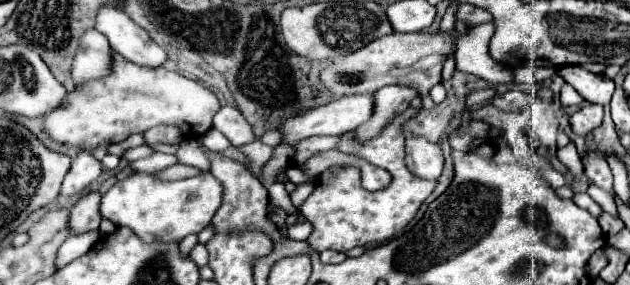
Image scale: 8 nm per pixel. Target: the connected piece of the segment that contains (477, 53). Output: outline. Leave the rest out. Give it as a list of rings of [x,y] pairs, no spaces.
[[[462,21],[455,23],[455,28],[460,33],[456,41],[456,69],[472,73],[490,85],[512,83],[514,73],[512,69],[498,65],[488,53],[488,43],[494,33],[492,23],[470,27]]]

